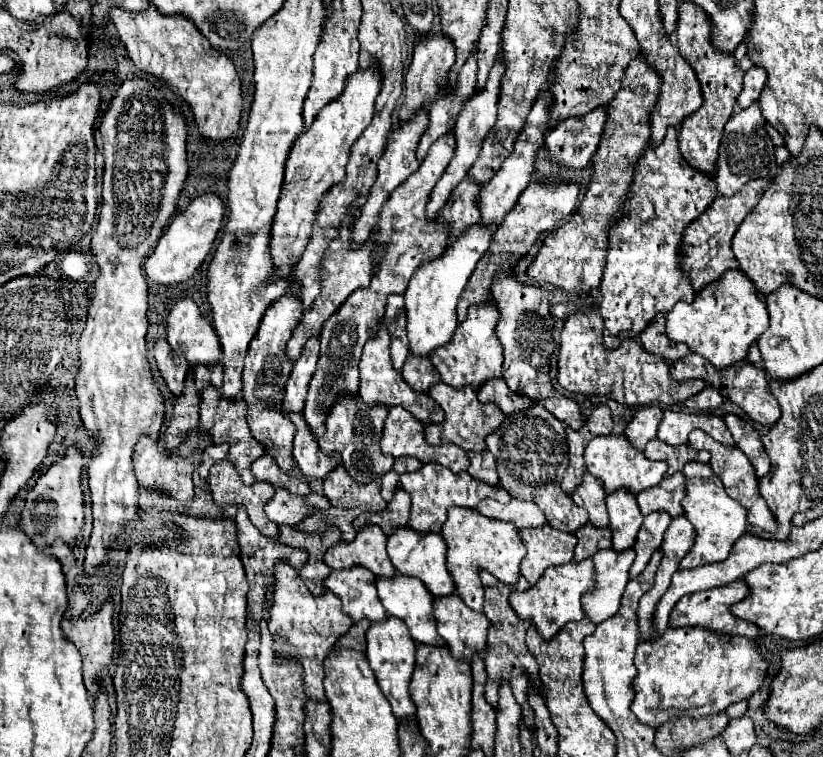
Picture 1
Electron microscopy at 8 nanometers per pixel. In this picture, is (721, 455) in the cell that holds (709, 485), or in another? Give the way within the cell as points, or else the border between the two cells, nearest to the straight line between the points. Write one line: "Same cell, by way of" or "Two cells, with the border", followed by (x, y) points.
Two cells, with the border (709, 464), (712, 472), (722, 481), (726, 494), (746, 509), (746, 524), (749, 529)

